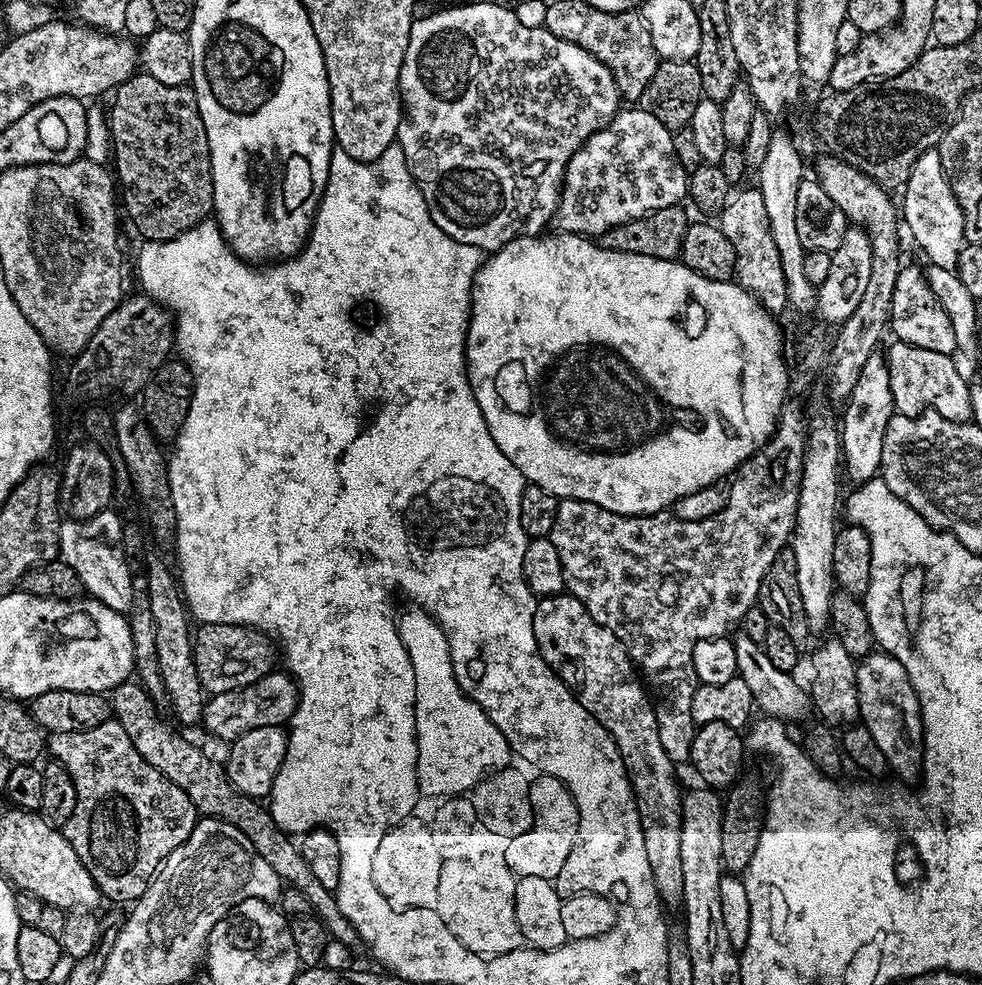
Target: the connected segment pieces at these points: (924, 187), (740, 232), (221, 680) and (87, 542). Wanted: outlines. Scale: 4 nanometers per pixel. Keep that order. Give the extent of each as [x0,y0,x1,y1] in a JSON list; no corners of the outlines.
[[902,150,966,269],[718,187,789,314],[192,624,274,696],[59,511,134,614]]

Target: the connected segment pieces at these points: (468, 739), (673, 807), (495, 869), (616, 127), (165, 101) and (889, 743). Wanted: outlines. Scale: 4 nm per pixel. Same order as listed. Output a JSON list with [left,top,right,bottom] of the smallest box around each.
[[396,606,511,788],[533,594,682,905],[433,860,525,958],[551,106,690,238],[107,74,214,240],[856,650,924,780]]

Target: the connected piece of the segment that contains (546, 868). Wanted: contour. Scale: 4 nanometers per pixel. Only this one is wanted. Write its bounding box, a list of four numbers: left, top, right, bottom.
[507,775,578,881]

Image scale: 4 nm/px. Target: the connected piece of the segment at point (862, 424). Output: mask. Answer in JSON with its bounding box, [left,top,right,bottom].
[838,355,894,486]

